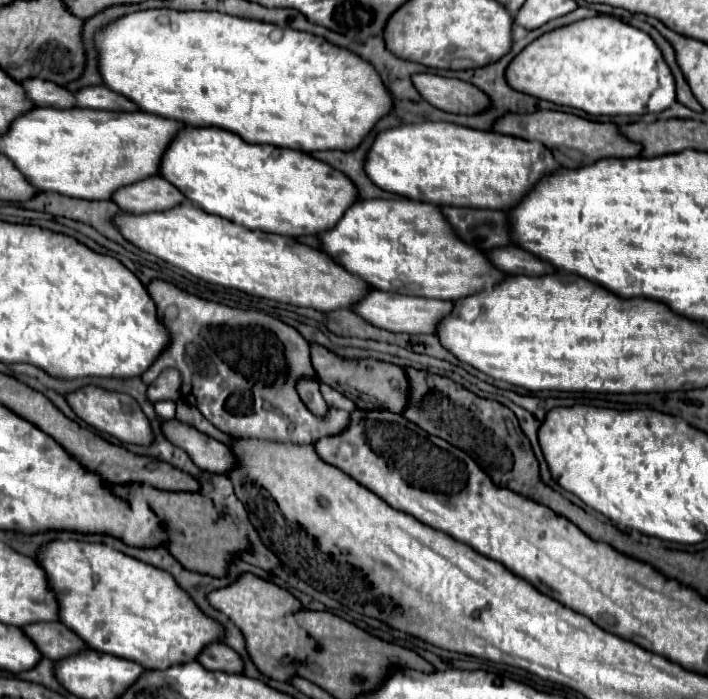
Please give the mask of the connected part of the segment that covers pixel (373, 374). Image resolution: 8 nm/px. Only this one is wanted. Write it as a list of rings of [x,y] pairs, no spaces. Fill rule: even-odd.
[[[310,343],[310,353],[318,379],[344,393],[360,409],[388,409],[394,413],[400,413],[404,409],[408,383],[404,371],[398,365],[378,359],[342,359],[318,343]]]

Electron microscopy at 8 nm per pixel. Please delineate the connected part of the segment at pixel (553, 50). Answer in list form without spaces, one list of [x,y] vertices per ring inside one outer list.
[[[596,15],[544,33],[510,61],[506,81],[520,93],[574,107],[588,115],[644,115],[664,111],[676,101],[674,77],[652,37],[612,15]]]

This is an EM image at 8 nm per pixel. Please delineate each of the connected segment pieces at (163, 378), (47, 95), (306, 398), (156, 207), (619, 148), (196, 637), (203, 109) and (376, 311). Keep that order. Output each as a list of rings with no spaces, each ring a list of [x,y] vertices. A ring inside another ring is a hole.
[[[168,369],[148,387],[148,399],[152,403],[156,403],[160,399],[176,401],[176,399],[180,399],[180,383],[182,383],[182,377],[178,375],[178,371]]]
[[[28,79],[22,85],[36,107],[54,107],[54,109],[74,107],[74,95],[60,85],[42,79]]]
[[[316,377],[314,379],[298,379],[298,395],[306,403],[306,407],[312,409],[312,413],[324,415],[328,405],[326,405],[326,401],[320,395],[318,385],[320,385],[320,381]]]
[[[160,175],[122,187],[114,193],[112,199],[122,211],[128,211],[134,215],[168,211],[170,207],[176,207],[178,203],[186,201],[186,197]]]
[[[536,111],[532,115],[504,115],[502,119],[496,121],[494,131],[528,139],[528,141],[540,141],[548,149],[554,151],[556,159],[564,167],[584,167],[588,163],[596,163],[598,159],[604,157],[638,157],[642,153],[642,145],[624,139],[616,123],[596,123],[582,119],[572,113],[562,113],[562,111]],[[614,135],[616,135],[616,151],[614,151]]]
[[[52,541],[48,545],[44,545],[40,551],[38,551],[38,563],[42,569],[46,569],[46,575],[48,575],[48,585],[54,589],[56,593],[56,599],[58,599],[58,605],[60,605],[60,621],[70,627],[72,631],[76,631],[92,649],[96,651],[102,651],[102,653],[110,653],[110,655],[118,655],[118,657],[124,657],[124,659],[130,659],[134,663],[140,663],[142,667],[146,669],[162,669],[162,667],[170,667],[174,663],[192,663],[198,659],[198,655],[202,653],[202,647],[208,647],[210,643],[222,643],[222,637],[224,637],[224,627],[204,615],[198,605],[192,601],[192,597],[174,581],[174,577],[168,573],[168,571],[162,571],[158,567],[152,567],[148,563],[142,563],[130,555],[124,555],[120,551],[116,551],[114,547],[108,547],[108,545],[102,545],[102,543],[86,543],[86,541]]]
[[[150,9],[150,11],[136,11],[130,13],[112,25],[104,27],[96,35],[96,45],[100,51],[100,73],[106,81],[106,85],[132,99],[142,111],[176,119],[182,121],[184,125],[190,127],[220,127],[226,131],[232,131],[240,135],[246,143],[266,143],[274,147],[288,147],[288,149],[298,149],[304,153],[314,153],[314,151],[352,151],[356,149],[364,137],[374,129],[374,125],[390,113],[390,91],[386,91],[386,85],[382,83],[380,75],[370,67],[370,63],[362,61],[362,57],[354,55],[352,51],[344,47],[336,47],[328,43],[324,37],[316,37],[312,33],[288,29],[288,27],[278,27],[272,23],[262,23],[262,21],[248,21],[240,17],[230,17],[222,13],[210,13],[210,11],[174,11],[174,9]]]
[[[374,289],[352,311],[362,315],[368,323],[372,323],[380,329],[386,329],[386,331],[412,333],[412,335],[418,335],[418,333],[432,335],[434,327],[438,327],[438,319],[442,319],[442,315],[448,315],[450,311],[454,311],[454,303],[452,301],[440,301],[440,299],[426,299],[426,297],[394,295],[394,293]]]

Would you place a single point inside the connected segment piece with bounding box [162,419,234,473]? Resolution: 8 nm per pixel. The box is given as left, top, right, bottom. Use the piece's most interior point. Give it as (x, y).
(211, 455)

